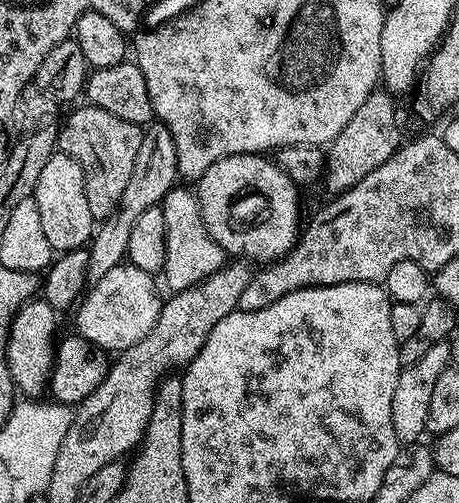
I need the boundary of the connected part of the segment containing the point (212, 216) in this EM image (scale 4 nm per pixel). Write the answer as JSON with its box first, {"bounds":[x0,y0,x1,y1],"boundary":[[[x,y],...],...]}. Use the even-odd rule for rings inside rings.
{"bounds":[196,153,300,263],"boundary":[[[237,153],[221,157],[202,177],[197,178],[196,192],[204,223],[208,227],[208,235],[224,247],[224,251],[234,259],[246,263],[271,263],[278,261],[297,243],[300,236],[298,225],[298,193],[299,186],[294,184],[284,171],[269,156],[257,153]]]}

